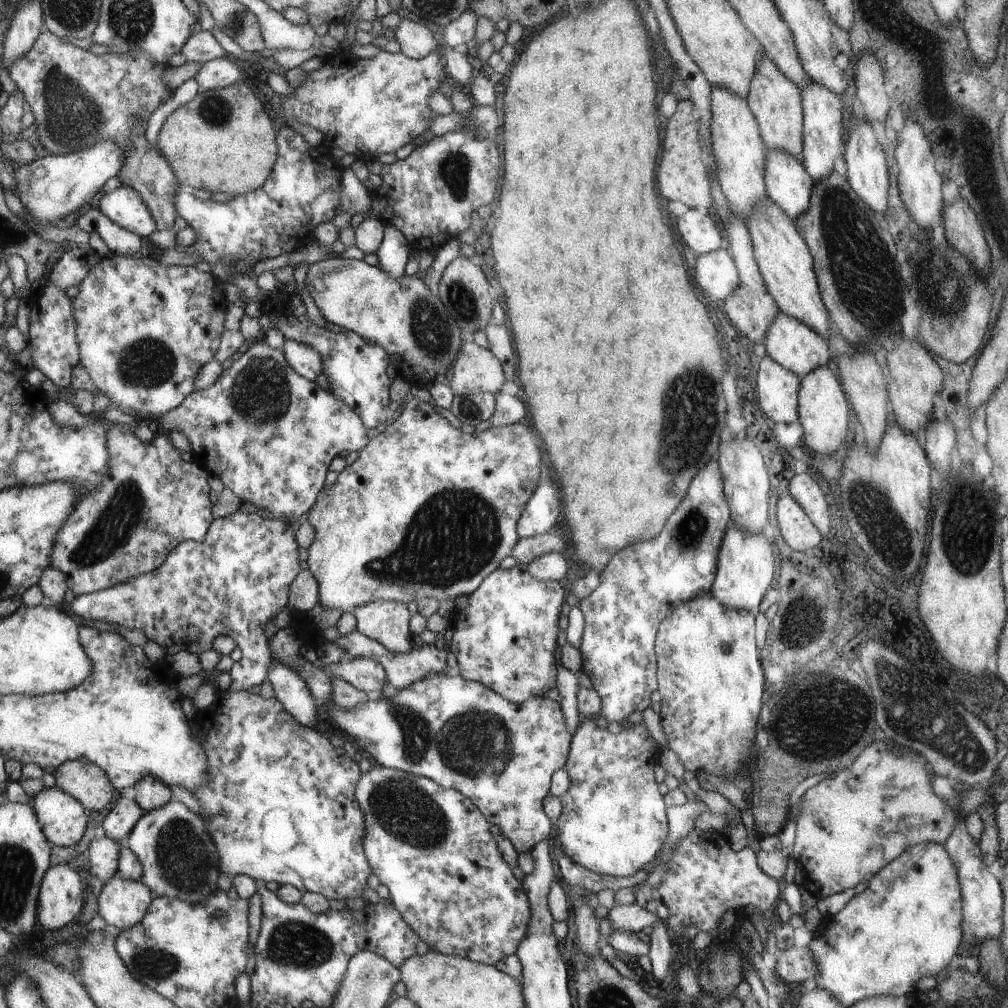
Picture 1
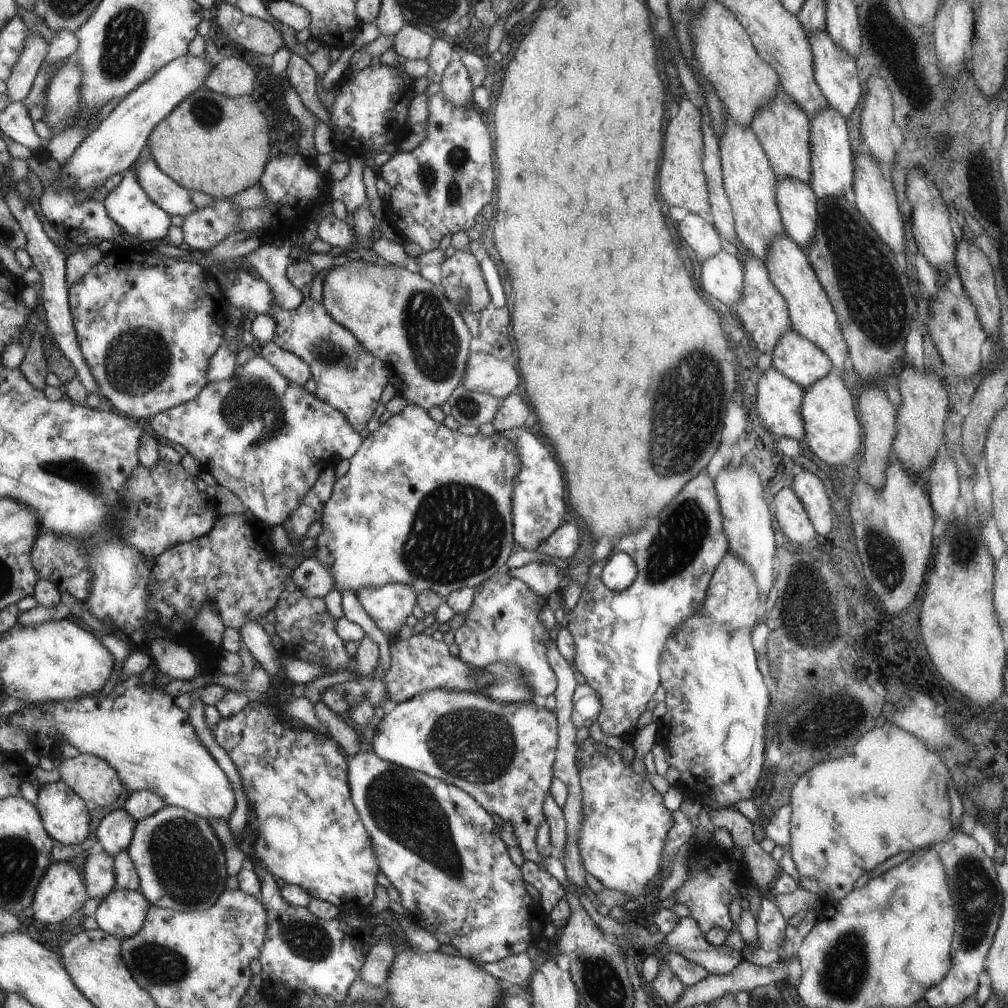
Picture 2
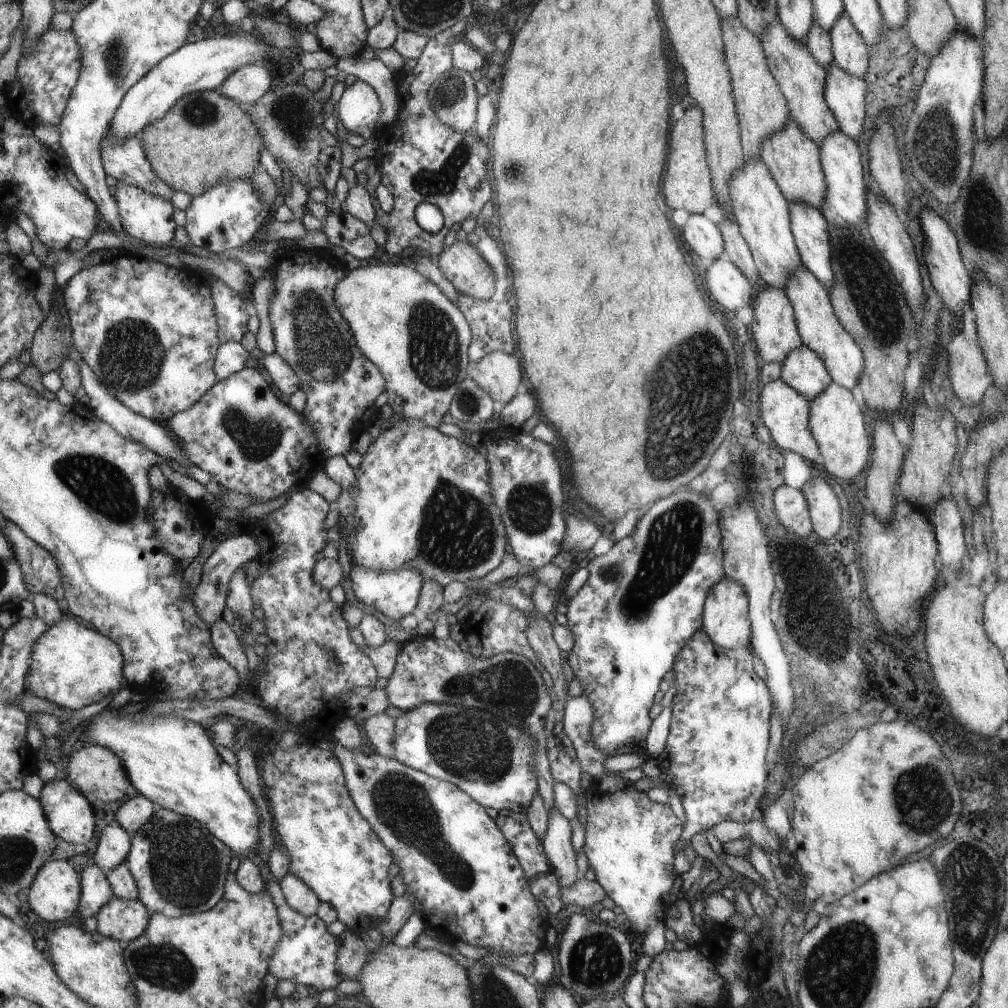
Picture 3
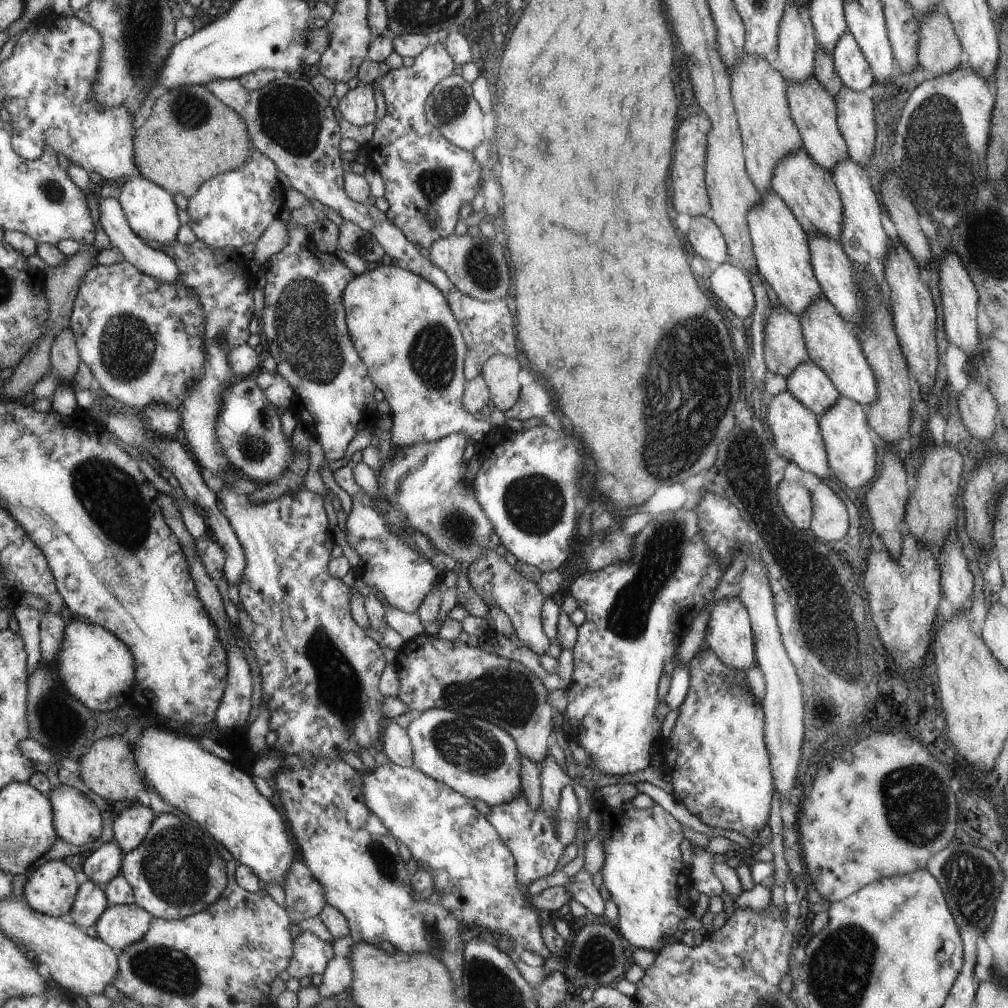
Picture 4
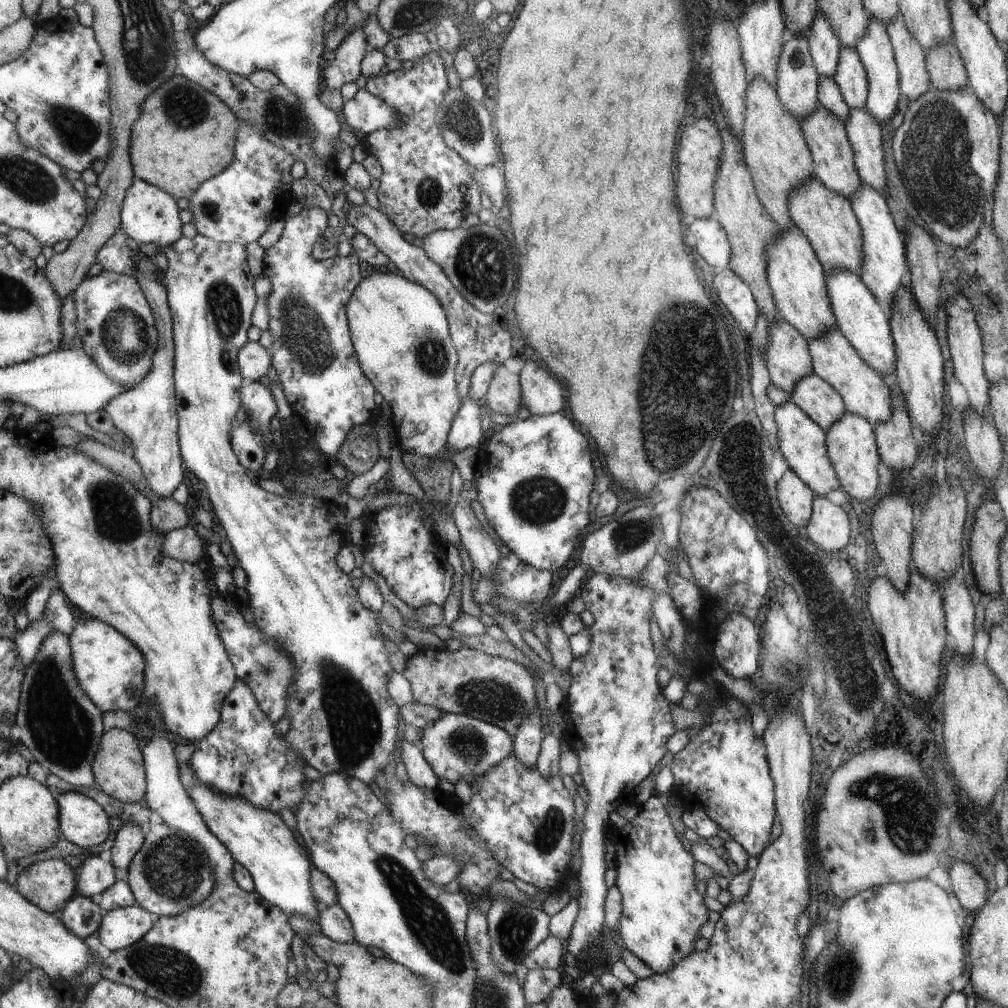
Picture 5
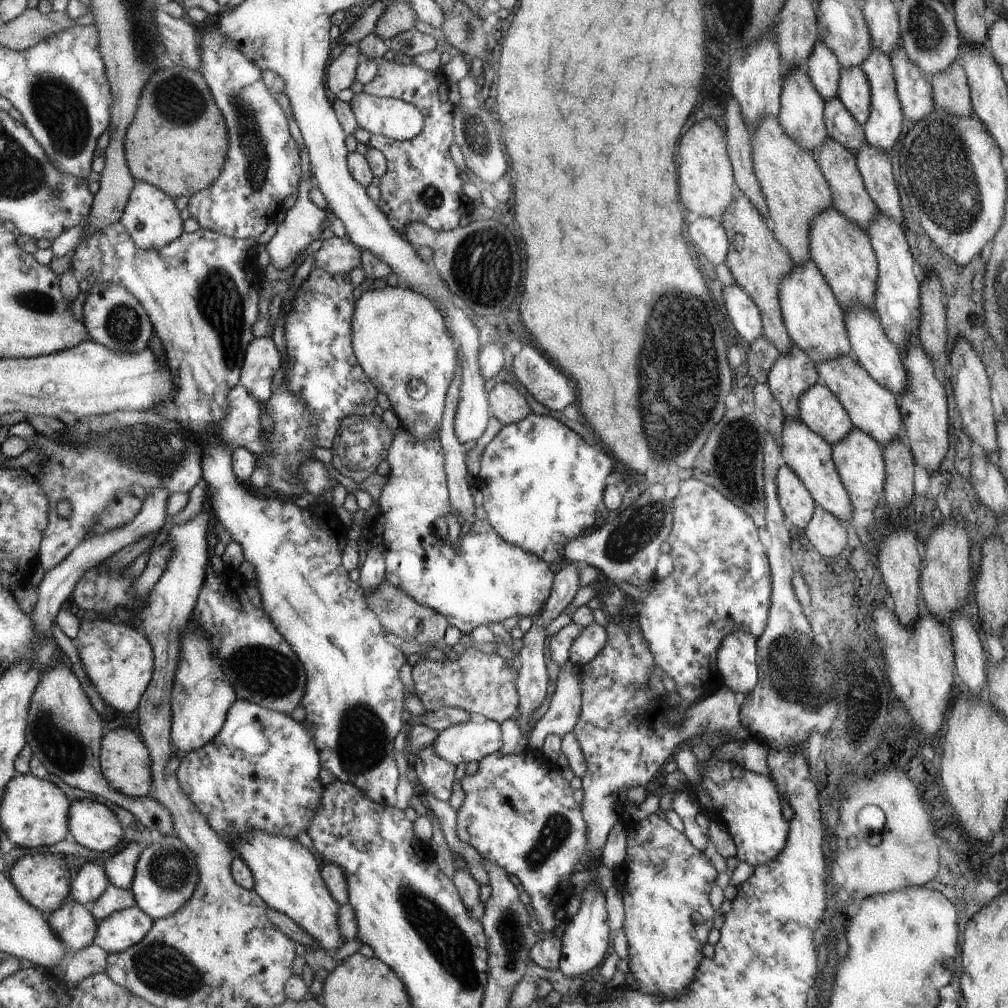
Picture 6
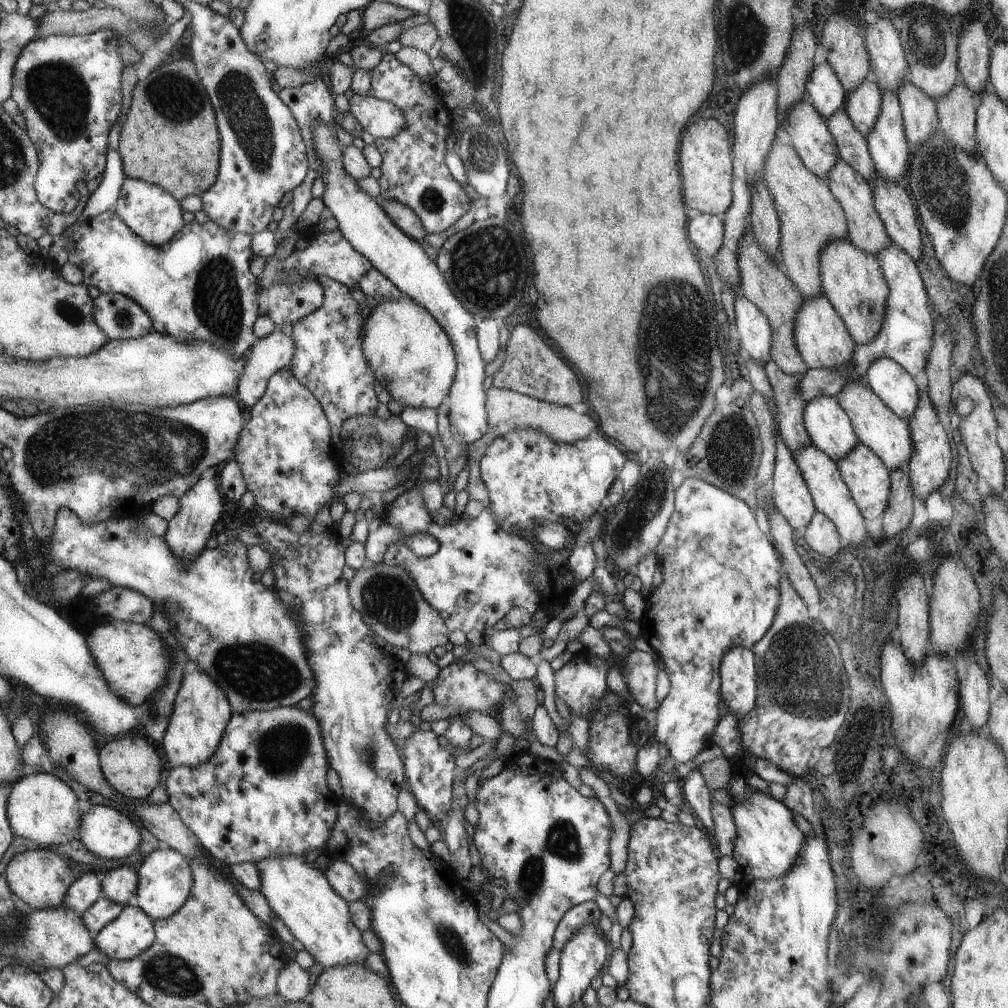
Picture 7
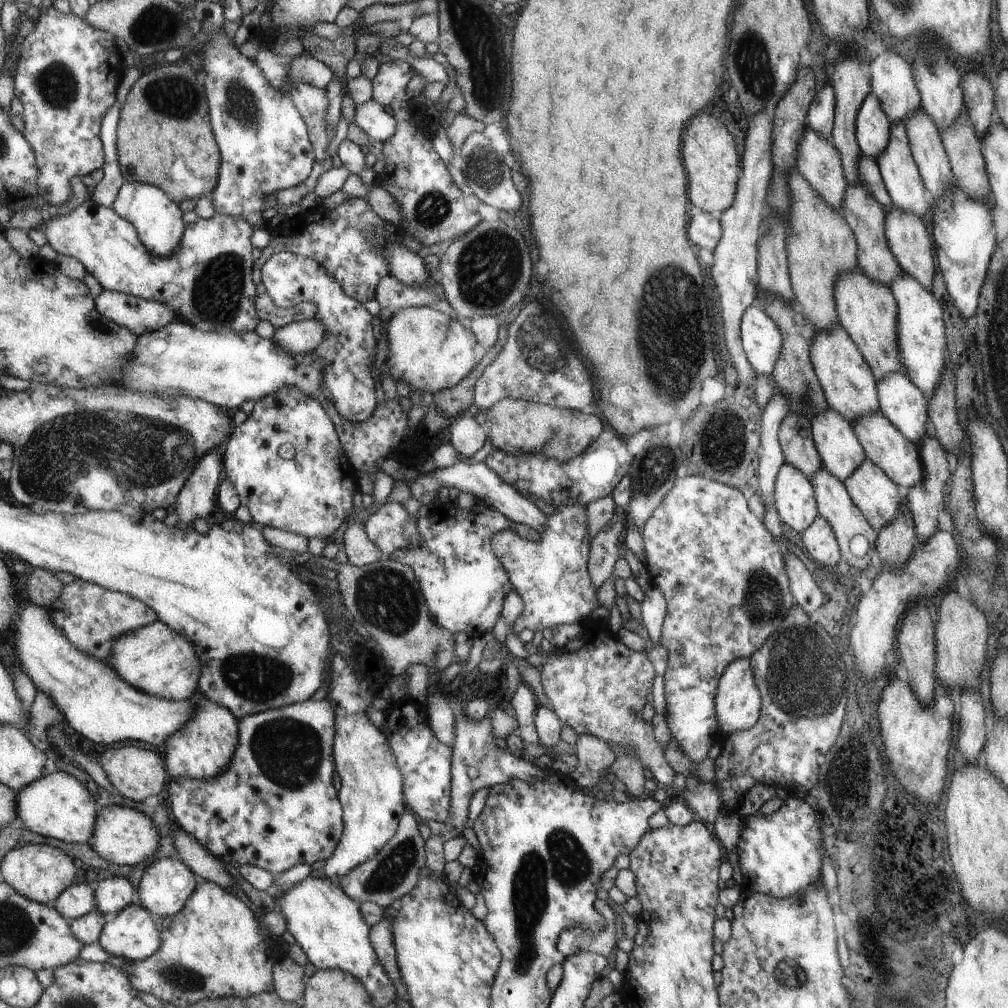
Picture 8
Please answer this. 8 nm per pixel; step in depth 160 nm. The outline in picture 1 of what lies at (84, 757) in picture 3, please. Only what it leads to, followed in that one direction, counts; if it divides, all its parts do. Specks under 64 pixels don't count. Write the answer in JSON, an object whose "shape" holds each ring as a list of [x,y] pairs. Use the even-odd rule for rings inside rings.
{"shape":[[[65,761],[53,775],[56,786],[80,800],[88,812],[112,806],[118,796],[107,773],[95,763]]]}

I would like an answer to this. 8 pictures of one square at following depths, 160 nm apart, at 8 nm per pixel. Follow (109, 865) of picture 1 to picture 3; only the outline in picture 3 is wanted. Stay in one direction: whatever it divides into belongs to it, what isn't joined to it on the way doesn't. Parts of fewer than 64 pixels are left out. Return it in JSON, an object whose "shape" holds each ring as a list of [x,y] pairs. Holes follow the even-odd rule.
{"shape":[[[95,862],[83,869],[83,896],[79,905],[81,920],[95,916],[115,897],[107,873]]]}

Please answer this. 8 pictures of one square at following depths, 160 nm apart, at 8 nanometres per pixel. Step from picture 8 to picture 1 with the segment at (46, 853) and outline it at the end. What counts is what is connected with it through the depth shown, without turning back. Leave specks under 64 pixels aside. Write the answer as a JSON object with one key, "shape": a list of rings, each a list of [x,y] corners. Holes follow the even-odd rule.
{"shape":[[[55,865],[42,880],[38,922],[59,930],[80,915],[85,906],[85,888],[81,876],[69,866]]]}

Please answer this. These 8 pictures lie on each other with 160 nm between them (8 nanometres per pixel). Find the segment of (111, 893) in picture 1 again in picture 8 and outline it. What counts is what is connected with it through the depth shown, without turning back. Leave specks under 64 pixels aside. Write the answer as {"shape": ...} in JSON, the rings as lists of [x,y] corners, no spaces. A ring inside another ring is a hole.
{"shape":[[[131,905],[108,922],[99,942],[109,954],[127,962],[146,960],[163,944],[157,919],[142,905]]]}

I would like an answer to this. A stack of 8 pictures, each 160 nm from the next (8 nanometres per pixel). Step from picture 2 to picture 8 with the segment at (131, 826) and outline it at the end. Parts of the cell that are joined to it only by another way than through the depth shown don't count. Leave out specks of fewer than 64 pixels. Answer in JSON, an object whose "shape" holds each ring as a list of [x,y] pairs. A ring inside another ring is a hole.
{"shape":[[[94,880],[73,884],[54,901],[53,907],[70,921],[92,912],[96,909]]]}

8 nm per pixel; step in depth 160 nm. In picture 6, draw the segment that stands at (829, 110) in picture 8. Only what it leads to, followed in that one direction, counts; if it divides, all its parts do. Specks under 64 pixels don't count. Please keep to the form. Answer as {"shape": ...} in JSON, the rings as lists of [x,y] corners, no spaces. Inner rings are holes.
{"shape":[[[815,44],[810,58],[802,67],[824,102],[833,100],[838,95],[841,66],[838,58],[825,44]]]}

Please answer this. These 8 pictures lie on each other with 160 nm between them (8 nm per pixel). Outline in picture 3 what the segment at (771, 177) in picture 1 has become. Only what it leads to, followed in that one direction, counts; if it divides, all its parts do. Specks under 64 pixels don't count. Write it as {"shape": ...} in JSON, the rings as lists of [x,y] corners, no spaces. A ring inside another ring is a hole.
{"shape":[[[789,201],[790,228],[800,254],[801,264],[814,273],[826,288],[835,280],[830,264],[829,228],[819,209],[807,203]]]}

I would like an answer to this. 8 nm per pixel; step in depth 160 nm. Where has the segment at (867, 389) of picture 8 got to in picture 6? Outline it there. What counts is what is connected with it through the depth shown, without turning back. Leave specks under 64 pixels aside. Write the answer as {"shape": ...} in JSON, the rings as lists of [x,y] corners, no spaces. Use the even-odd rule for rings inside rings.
{"shape":[[[810,259],[803,266],[794,266],[791,274],[779,283],[779,305],[782,306],[782,318],[790,340],[794,346],[802,349],[816,366],[825,362],[825,360],[835,360],[837,356],[851,354],[845,313],[838,305],[837,298],[831,293],[830,286],[826,284],[822,273],[819,272],[817,266]]]}

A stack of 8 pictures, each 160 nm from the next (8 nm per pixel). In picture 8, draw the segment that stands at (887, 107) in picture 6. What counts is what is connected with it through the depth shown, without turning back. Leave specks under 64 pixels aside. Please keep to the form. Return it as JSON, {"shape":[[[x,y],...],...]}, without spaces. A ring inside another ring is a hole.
{"shape":[[[893,122],[890,128],[890,140],[881,155],[875,158],[876,166],[878,167],[881,179],[883,180],[884,188],[891,198],[891,201],[899,210],[903,212],[913,212],[915,216],[923,214],[929,206],[929,202],[923,196],[923,184],[921,184],[922,176],[917,174],[918,166],[915,166],[910,146],[907,146],[907,136],[905,136],[905,128],[901,122]]]}

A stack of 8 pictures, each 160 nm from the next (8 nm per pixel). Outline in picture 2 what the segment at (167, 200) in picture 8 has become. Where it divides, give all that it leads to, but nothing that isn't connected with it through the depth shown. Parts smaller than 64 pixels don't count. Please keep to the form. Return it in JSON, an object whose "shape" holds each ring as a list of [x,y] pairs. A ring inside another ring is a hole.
{"shape":[[[134,167],[123,175],[120,184],[109,194],[101,194],[103,202],[109,210],[111,218],[119,224],[119,227],[125,231],[128,236],[135,236],[142,243],[155,242],[155,240],[167,240],[171,228],[172,215],[160,208],[147,192],[143,190],[137,180]]]}

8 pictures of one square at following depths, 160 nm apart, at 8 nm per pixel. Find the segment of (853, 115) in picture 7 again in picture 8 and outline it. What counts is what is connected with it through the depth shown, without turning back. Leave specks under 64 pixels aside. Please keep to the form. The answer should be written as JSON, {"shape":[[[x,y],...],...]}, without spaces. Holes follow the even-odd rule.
{"shape":[[[874,95],[867,96],[858,110],[855,128],[859,151],[873,160],[882,154],[890,140],[891,124],[882,108],[879,108],[880,103]]]}

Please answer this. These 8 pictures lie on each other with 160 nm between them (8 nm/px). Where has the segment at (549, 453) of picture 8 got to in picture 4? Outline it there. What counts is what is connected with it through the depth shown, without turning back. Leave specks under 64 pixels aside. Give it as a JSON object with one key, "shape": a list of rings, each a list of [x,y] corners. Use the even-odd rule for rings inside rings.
{"shape":[[[502,354],[490,356],[483,363],[483,376],[490,393],[490,408],[505,412],[511,408],[519,396],[517,359]]]}

